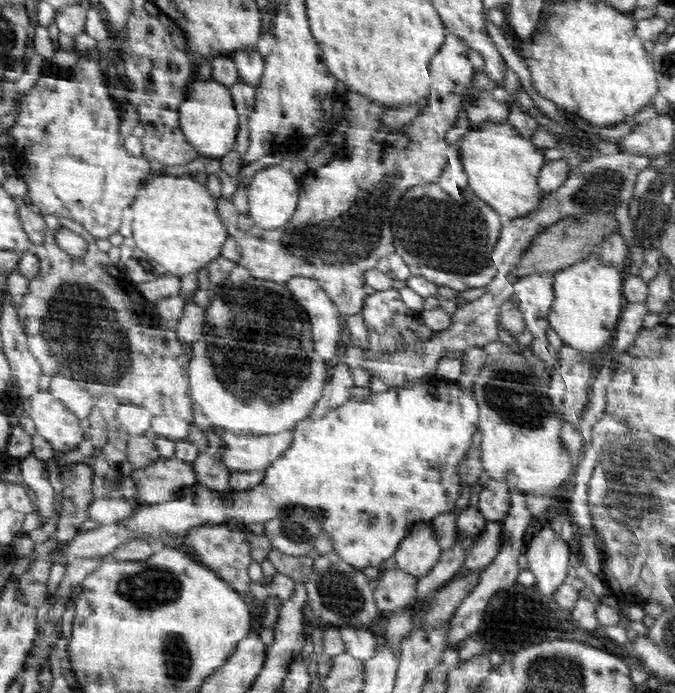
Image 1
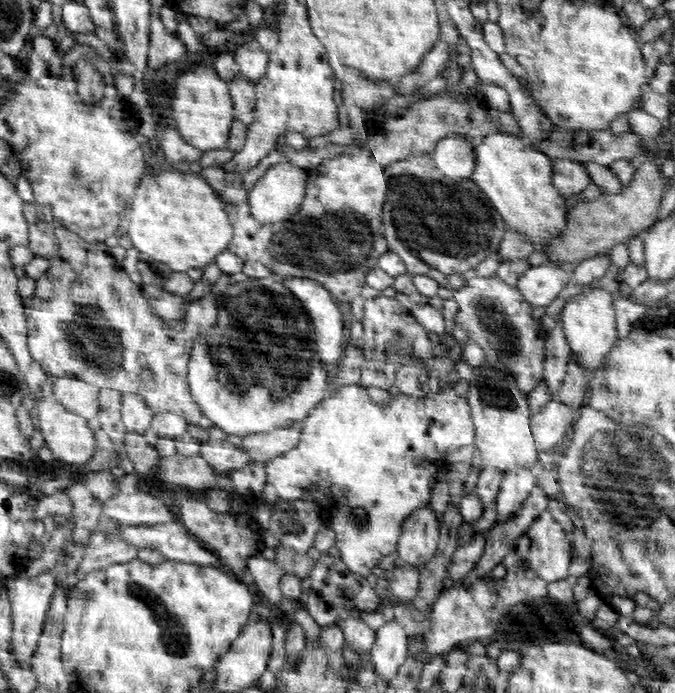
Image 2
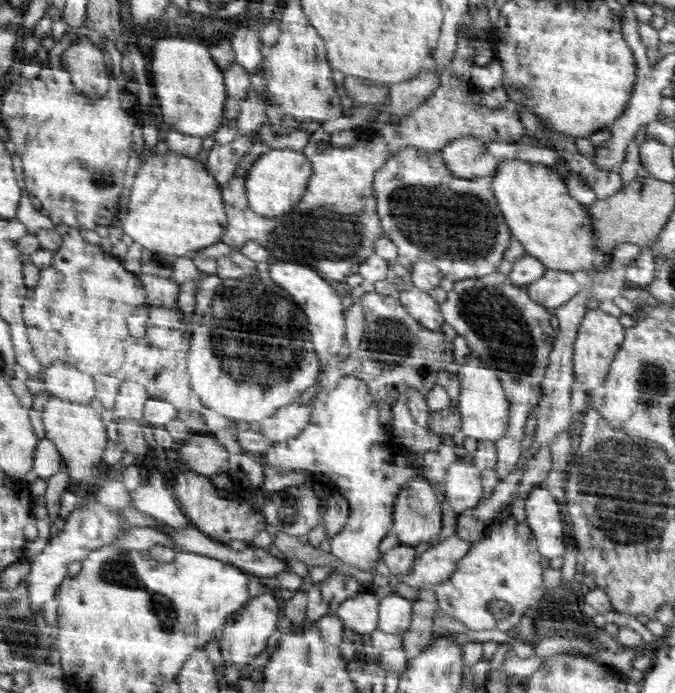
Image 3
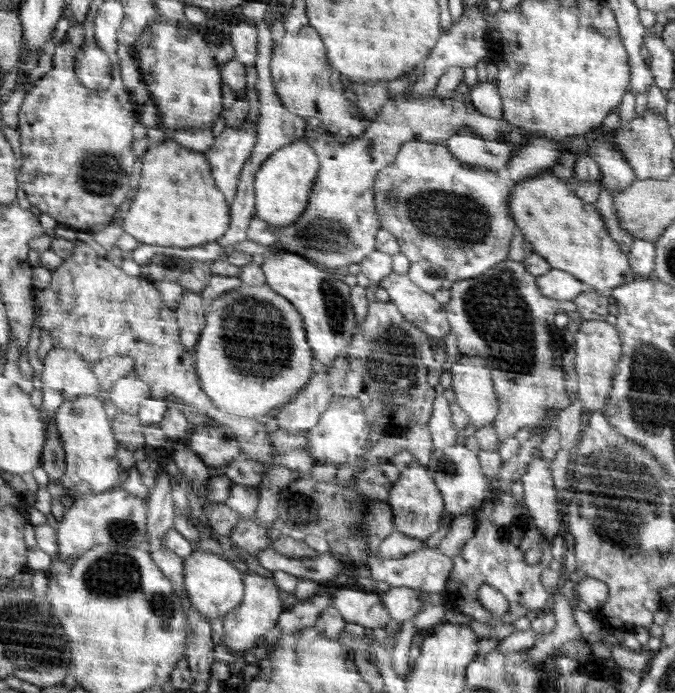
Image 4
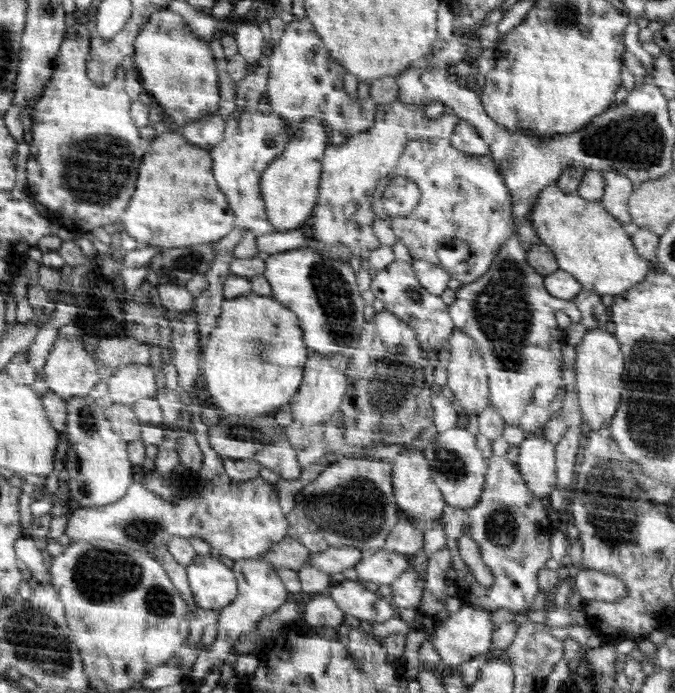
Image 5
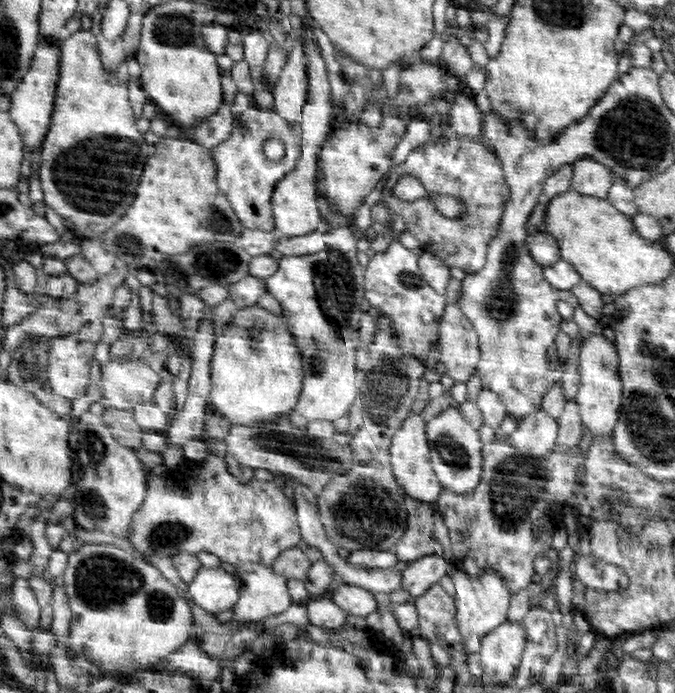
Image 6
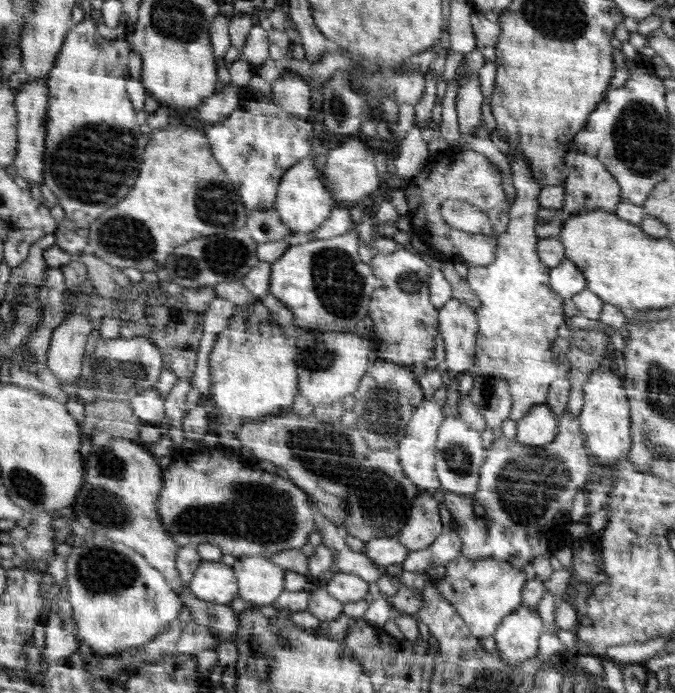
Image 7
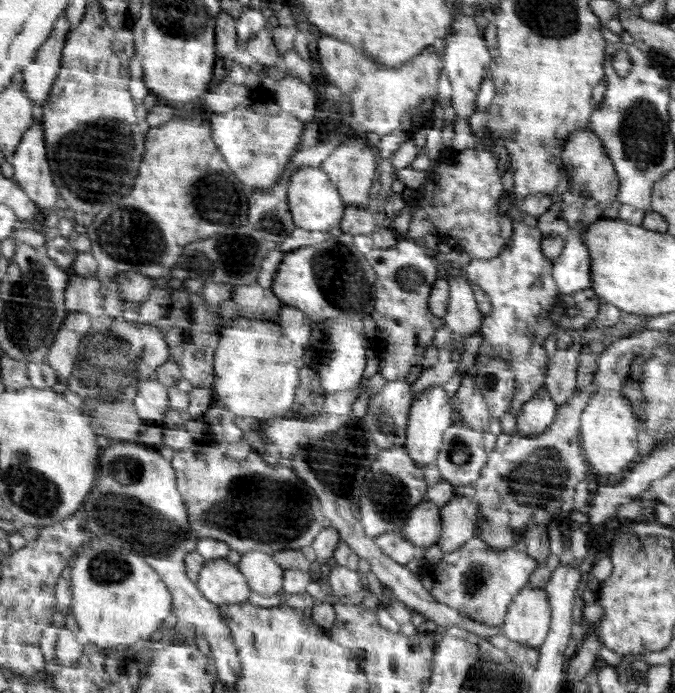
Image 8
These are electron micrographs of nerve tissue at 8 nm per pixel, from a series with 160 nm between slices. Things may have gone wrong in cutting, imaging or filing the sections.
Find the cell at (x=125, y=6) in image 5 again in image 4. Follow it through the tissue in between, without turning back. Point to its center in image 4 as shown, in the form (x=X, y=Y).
(x=76, y=145)

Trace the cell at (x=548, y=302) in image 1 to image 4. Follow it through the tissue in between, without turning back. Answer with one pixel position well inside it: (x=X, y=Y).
(x=559, y=285)

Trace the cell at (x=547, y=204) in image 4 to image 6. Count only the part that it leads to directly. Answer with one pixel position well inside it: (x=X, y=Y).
(x=602, y=244)

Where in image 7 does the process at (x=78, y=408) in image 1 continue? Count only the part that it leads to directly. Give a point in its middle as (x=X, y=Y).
(x=64, y=362)

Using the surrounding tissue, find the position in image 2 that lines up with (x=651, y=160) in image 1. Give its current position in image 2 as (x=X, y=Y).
(x=651, y=160)

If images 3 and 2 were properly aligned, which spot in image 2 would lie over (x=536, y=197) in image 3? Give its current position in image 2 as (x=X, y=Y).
(x=532, y=188)

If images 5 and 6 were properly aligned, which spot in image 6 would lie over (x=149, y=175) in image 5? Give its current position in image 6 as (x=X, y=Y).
(x=151, y=183)

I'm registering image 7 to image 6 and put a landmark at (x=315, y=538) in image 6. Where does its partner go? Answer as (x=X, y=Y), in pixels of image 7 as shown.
(x=313, y=530)

